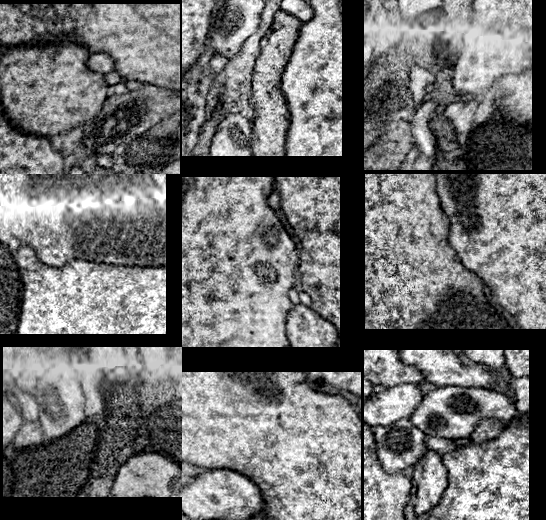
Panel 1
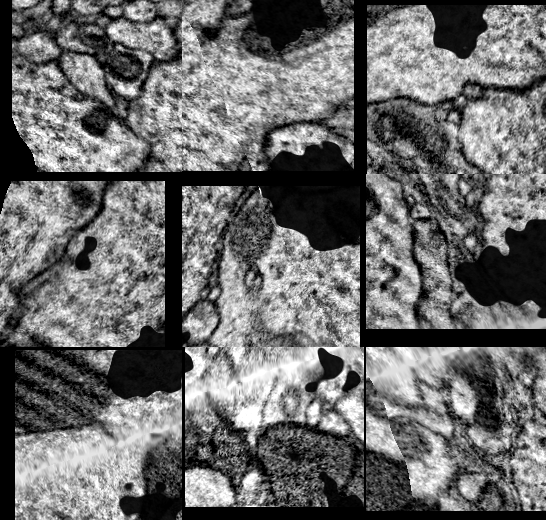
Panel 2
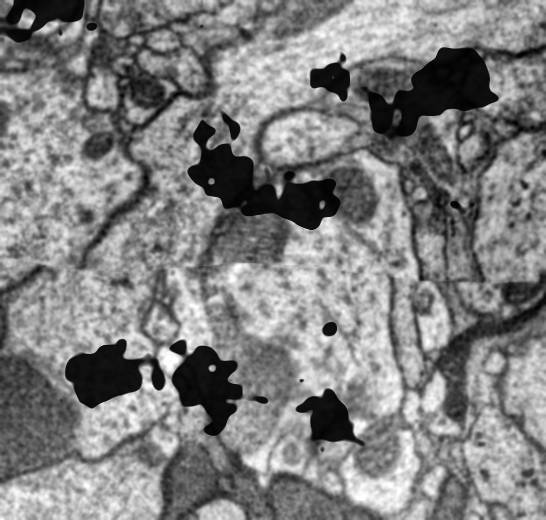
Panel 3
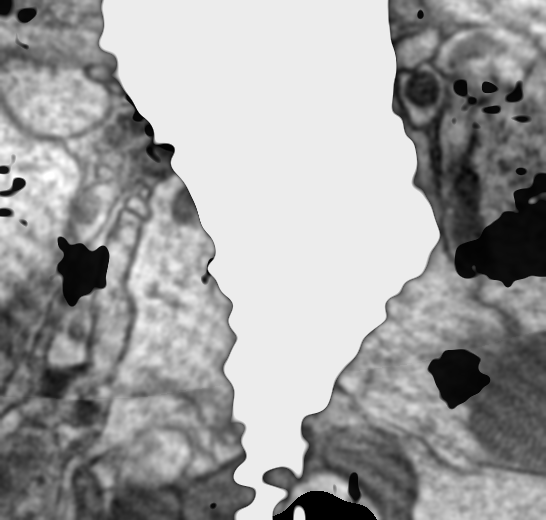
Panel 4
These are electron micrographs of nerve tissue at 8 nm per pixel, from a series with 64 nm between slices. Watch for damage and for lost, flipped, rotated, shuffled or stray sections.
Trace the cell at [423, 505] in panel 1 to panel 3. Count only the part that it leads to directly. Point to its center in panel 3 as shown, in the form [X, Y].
[102, 92]

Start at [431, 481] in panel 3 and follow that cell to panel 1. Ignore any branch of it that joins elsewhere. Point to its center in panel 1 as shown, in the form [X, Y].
[461, 114]

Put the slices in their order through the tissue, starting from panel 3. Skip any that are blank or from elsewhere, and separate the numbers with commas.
3, 2, 4, 1

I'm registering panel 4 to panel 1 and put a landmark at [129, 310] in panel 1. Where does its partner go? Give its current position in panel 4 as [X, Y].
[535, 516]

